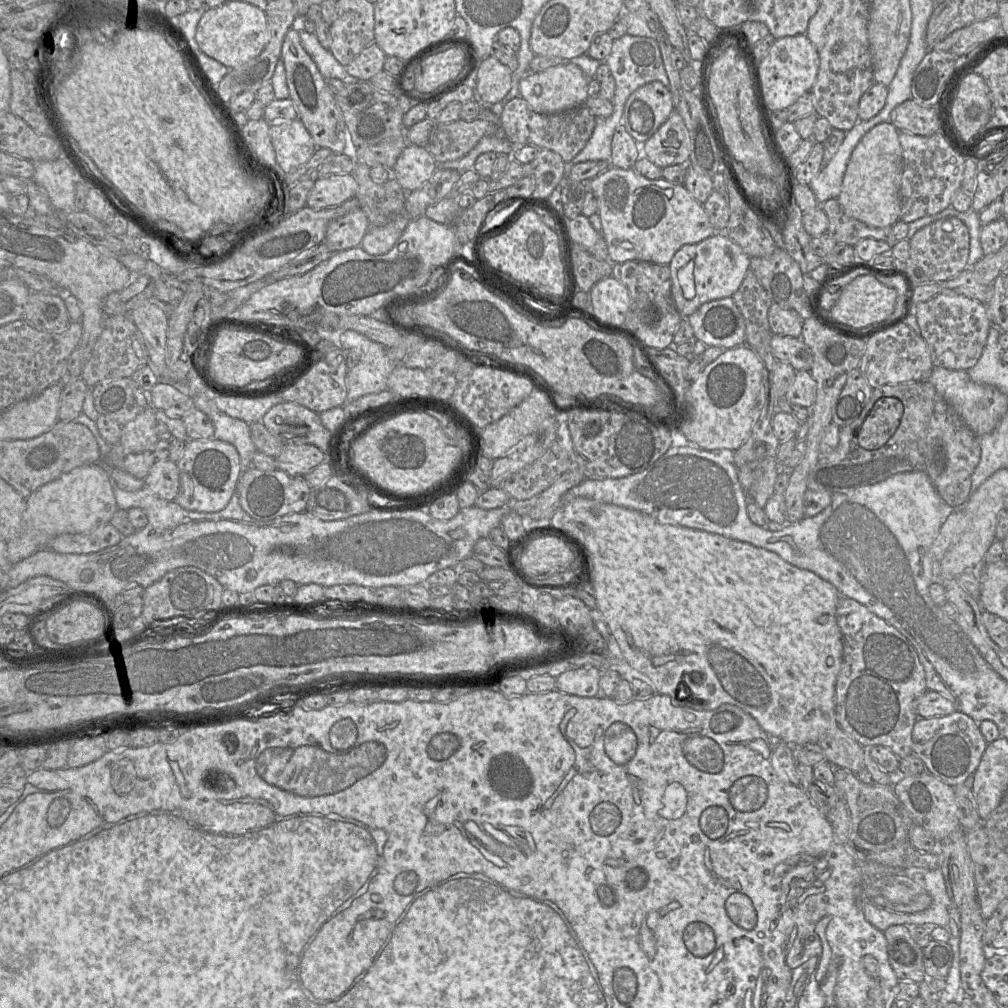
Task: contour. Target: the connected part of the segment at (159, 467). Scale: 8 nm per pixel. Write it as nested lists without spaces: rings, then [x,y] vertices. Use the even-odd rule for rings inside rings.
[[[169,459],[156,460],[144,479],[144,486],[159,497],[173,501],[179,491],[179,470],[176,463]]]

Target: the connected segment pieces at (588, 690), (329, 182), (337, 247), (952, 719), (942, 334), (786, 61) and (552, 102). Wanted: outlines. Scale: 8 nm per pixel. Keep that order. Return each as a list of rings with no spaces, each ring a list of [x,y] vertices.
[[[591,665],[563,672],[556,677],[556,690],[581,697],[595,697],[600,694],[601,671]]]
[[[352,174],[316,179],[306,206],[314,210],[334,207],[355,196],[357,183]]]
[[[360,208],[353,209],[328,225],[323,242],[332,253],[357,247],[369,228],[364,212]]]
[[[952,714],[932,718],[918,718],[912,730],[913,753],[925,764],[928,772],[950,786],[962,785],[978,768],[988,745],[979,725],[966,714]]]
[[[942,291],[934,298],[914,306],[913,312],[934,367],[968,371],[977,364],[992,326],[986,305],[951,291]]]
[[[806,34],[775,39],[767,55],[759,62],[763,95],[770,111],[784,110],[810,92],[820,66],[818,52]]]
[[[567,61],[541,72],[527,74],[519,82],[519,95],[533,111],[540,114],[556,114],[585,106],[589,79],[580,67]]]

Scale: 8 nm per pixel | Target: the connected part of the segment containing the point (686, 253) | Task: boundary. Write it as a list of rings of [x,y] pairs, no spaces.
[[[718,232],[699,243],[682,246],[669,269],[675,306],[681,317],[687,318],[706,302],[732,297],[750,269],[750,257],[724,232]]]

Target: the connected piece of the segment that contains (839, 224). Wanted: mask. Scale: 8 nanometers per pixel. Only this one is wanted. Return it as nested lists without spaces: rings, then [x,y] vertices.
[[[829,199],[821,205],[828,217],[827,232],[837,243],[854,246],[859,241],[872,238],[885,241],[891,247],[895,242],[892,227],[875,228],[846,215],[837,199]]]

